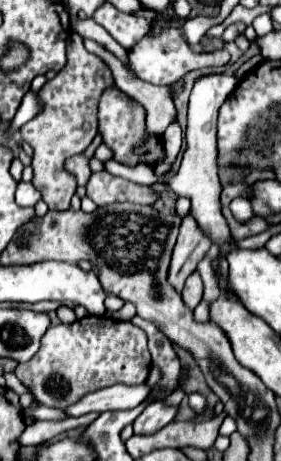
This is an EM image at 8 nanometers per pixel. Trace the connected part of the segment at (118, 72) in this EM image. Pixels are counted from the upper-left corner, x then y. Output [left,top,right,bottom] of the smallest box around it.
[83,38,177,136]

